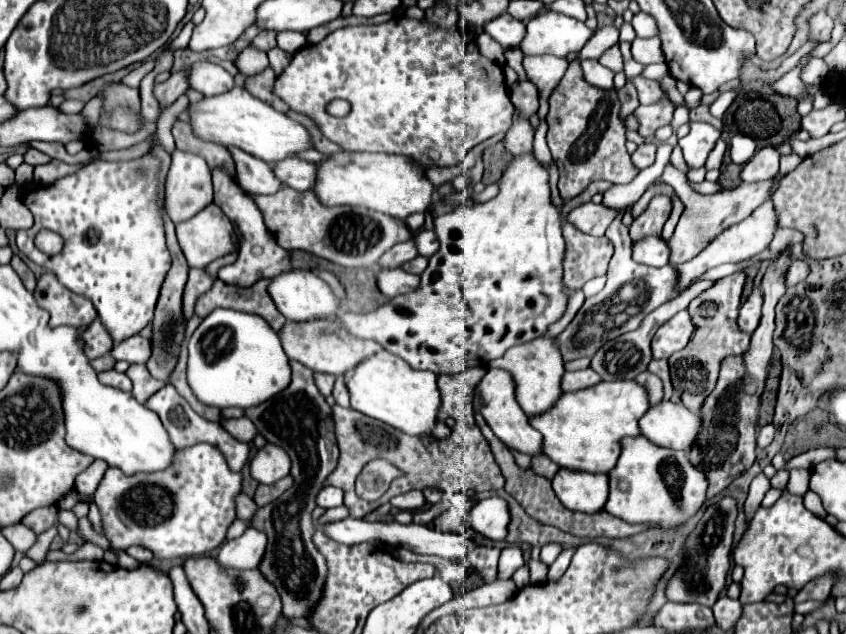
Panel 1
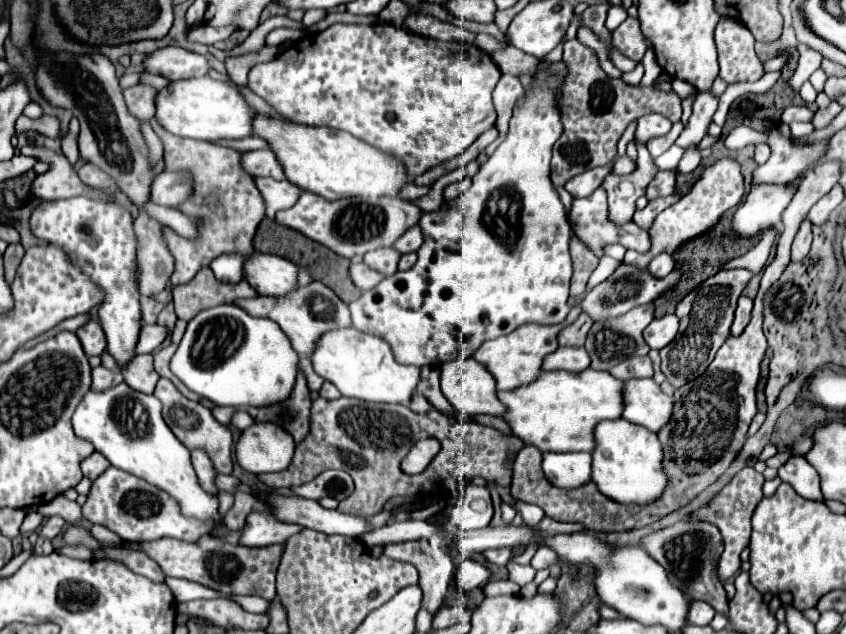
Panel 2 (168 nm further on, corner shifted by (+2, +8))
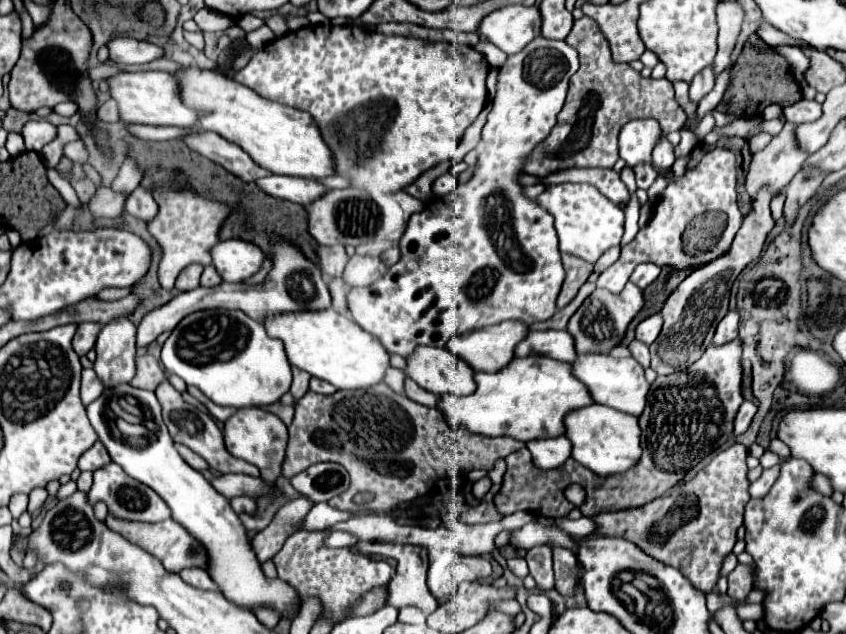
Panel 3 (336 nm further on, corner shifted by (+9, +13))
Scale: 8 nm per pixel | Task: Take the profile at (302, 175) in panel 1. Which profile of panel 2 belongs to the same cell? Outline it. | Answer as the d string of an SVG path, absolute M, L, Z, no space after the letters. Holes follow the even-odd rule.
M270 149L246 151L246 153L242 153L240 161L242 161L242 169L250 177L262 175L262 177L272 177L272 179L284 179L284 171Z

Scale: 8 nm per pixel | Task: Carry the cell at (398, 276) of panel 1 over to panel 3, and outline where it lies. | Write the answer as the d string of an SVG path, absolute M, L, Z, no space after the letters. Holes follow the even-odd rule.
M319 246L319 258L325 276L343 280L343 270L349 262L349 256L343 246Z

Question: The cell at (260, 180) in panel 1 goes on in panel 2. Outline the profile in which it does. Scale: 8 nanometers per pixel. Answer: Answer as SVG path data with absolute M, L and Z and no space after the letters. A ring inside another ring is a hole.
M260 177L254 181L256 181L256 187L260 189L262 199L266 203L268 217L274 217L274 213L280 209L292 207L298 201L298 195L302 195L302 189L286 179L282 183L276 179L270 179L270 177Z

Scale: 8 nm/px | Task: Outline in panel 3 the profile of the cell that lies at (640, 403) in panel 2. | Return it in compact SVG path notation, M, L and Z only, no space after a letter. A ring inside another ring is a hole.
M577 354L577 360L571 366L573 374L589 388L597 404L605 404L609 408L633 414L637 418L639 414L643 414L651 386L645 380L643 368L635 358L611 358L609 354Z

